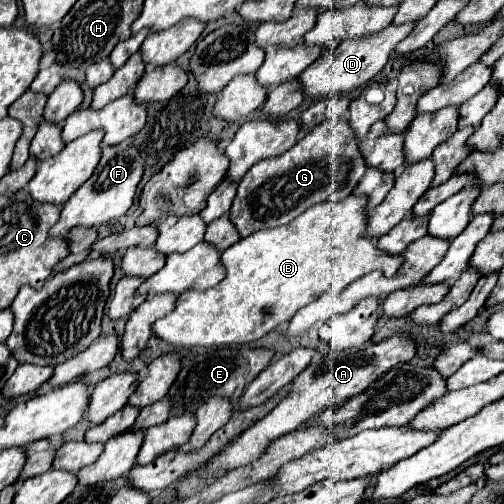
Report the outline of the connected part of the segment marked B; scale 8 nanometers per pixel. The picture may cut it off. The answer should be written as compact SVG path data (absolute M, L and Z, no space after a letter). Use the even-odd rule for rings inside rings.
M351 194L337 202L319 202L285 226L259 230L227 248L221 256L225 280L207 292L183 292L175 310L153 324L153 332L175 346L229 346L263 338L295 312L317 300L327 288L347 288L357 278L381 270L393 276L403 256L387 256L365 236L367 196Z

